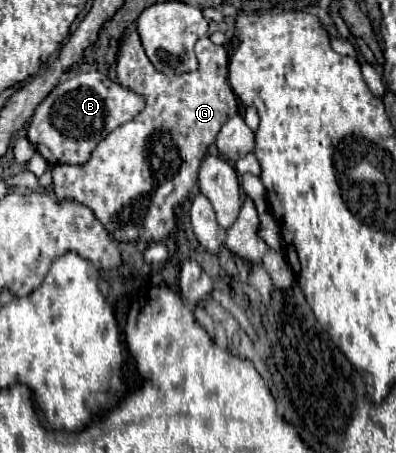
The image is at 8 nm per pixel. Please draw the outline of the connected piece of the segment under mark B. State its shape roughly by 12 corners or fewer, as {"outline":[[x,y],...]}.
{"outline":[[99,71],[59,83],[27,139],[53,165],[87,163],[143,109]]}

